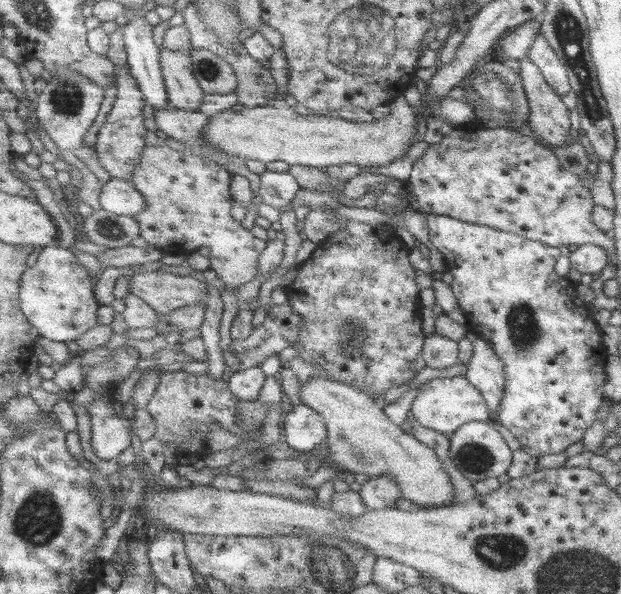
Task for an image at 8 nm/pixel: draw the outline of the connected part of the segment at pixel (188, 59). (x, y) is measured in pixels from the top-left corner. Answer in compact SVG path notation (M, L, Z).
M162 46L160 55L170 104L181 110L198 111L206 93L192 71L192 52L171 52Z

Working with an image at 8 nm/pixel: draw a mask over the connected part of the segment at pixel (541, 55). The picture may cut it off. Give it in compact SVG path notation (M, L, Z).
M541 33L535 35L535 39L533 39L533 43L531 43L526 57L531 60L533 64L537 65L544 79L555 93L559 96L563 96L566 92L569 92L570 86L565 67L561 64L561 61L549 45L547 45Z

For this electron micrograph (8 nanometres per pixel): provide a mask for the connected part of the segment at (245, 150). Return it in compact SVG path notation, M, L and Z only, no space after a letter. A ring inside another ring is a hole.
M404 94L392 101L390 107L391 111L387 116L373 122L351 122L335 116L315 114L304 111L293 103L288 103L281 108L269 105L255 108L244 107L239 112L229 109L210 118L204 136L212 146L220 148L226 154L260 160L264 163L282 160L289 165L324 168L348 164L359 167L385 166L394 160L403 159L409 146L411 148L415 144L413 140L417 136L417 121L420 115Z

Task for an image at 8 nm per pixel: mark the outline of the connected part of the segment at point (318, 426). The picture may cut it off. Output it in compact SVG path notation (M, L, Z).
M305 403L293 406L286 414L284 436L288 446L299 451L317 448L328 438L325 419Z

